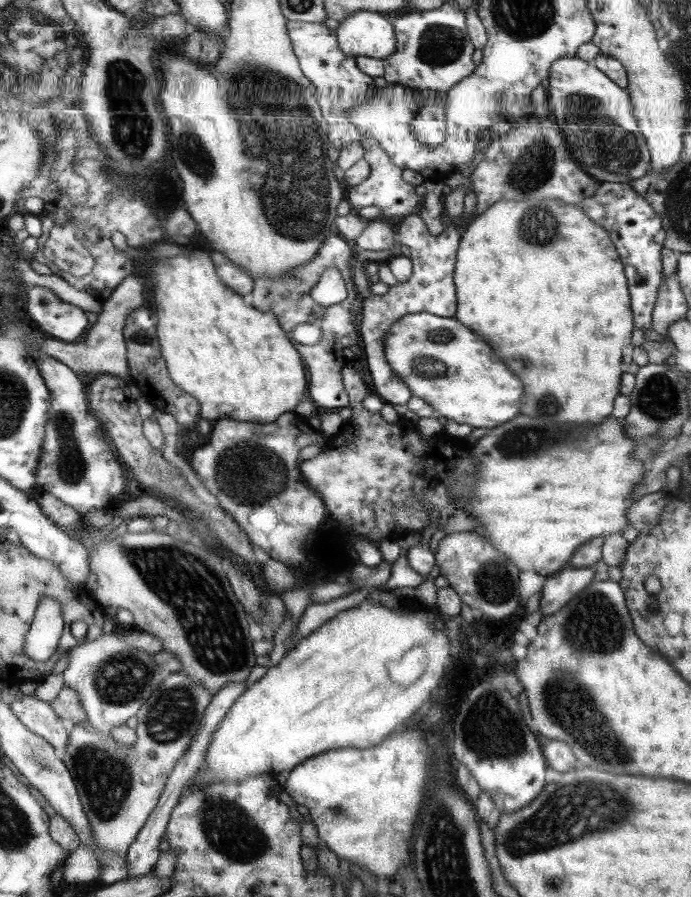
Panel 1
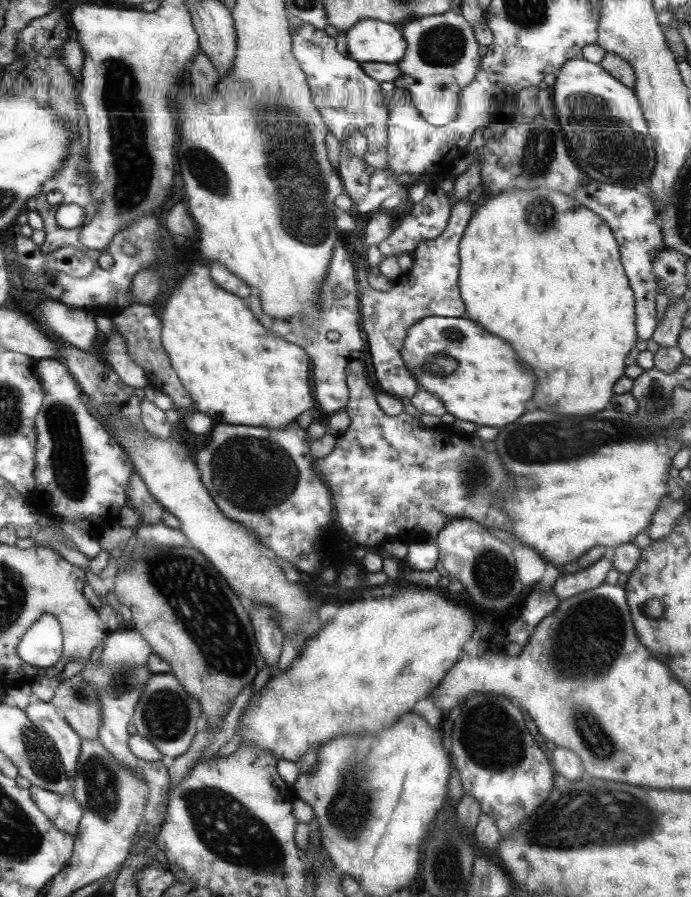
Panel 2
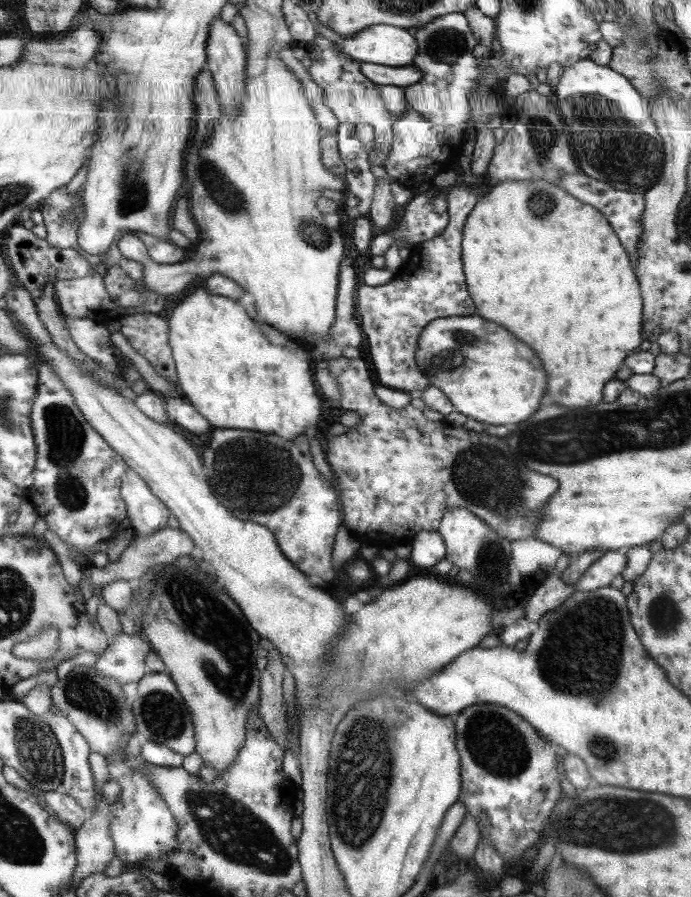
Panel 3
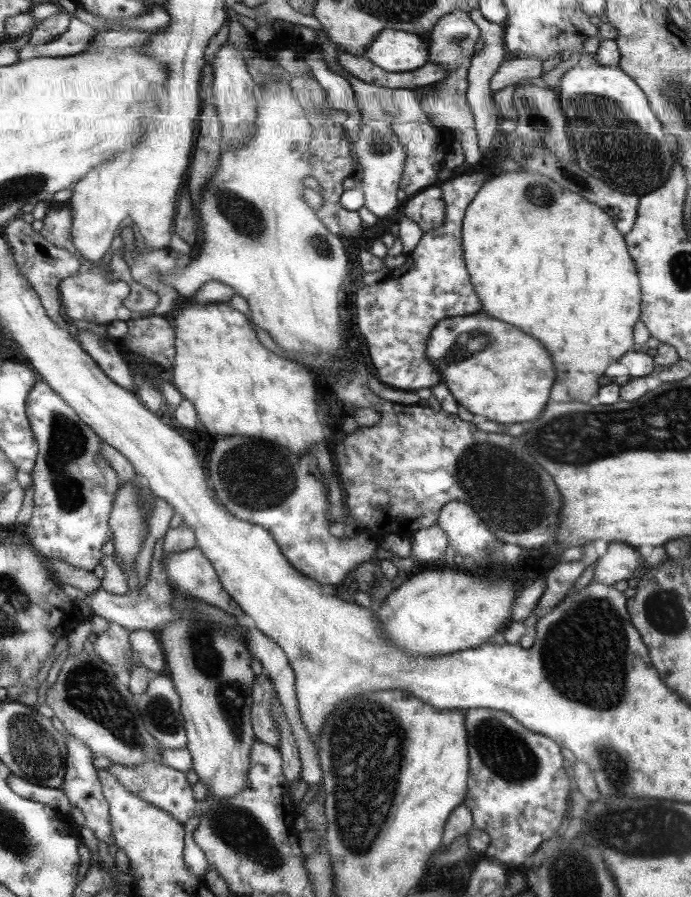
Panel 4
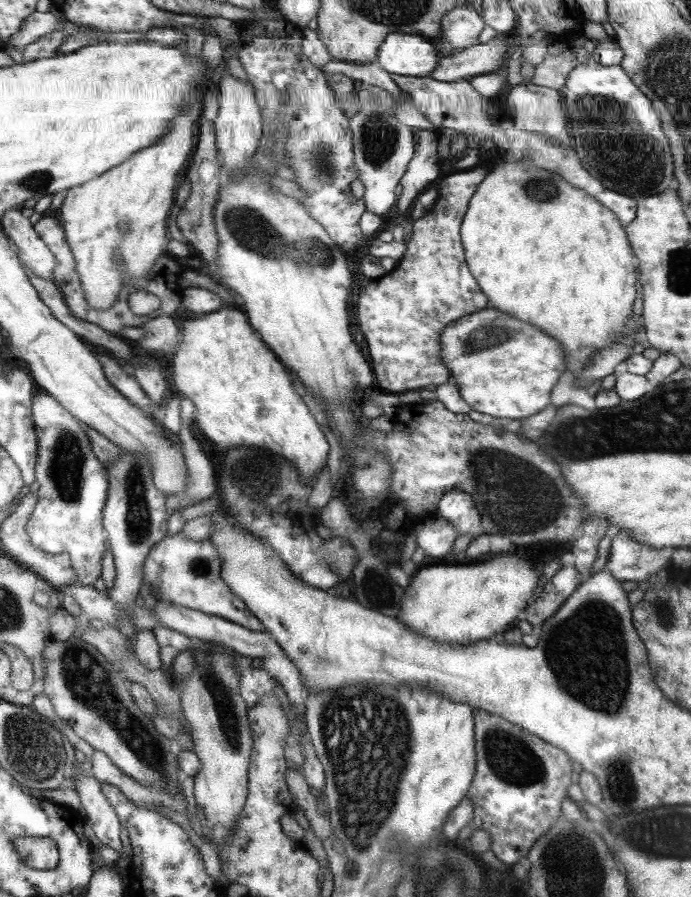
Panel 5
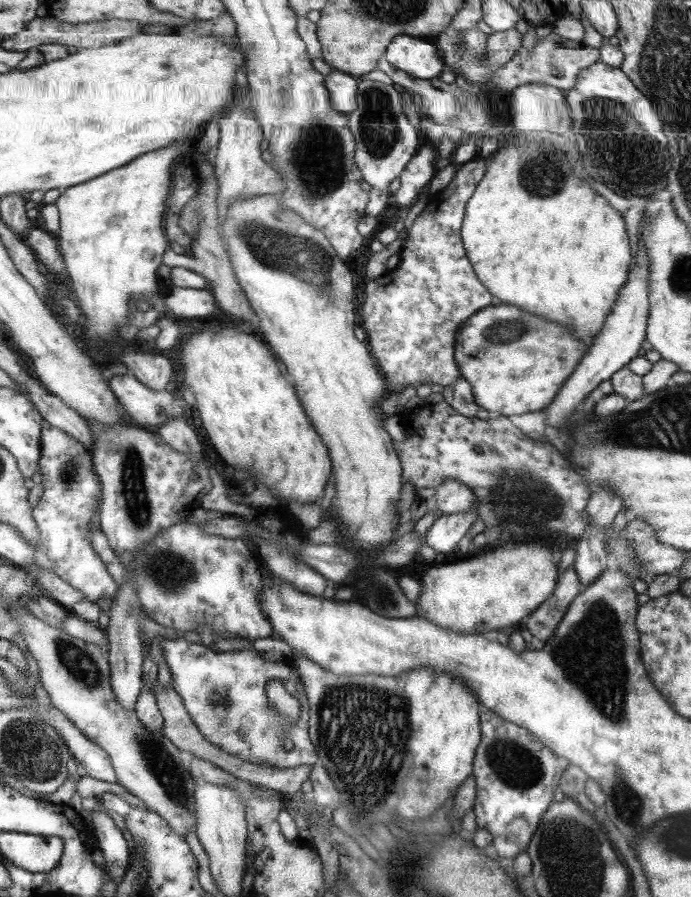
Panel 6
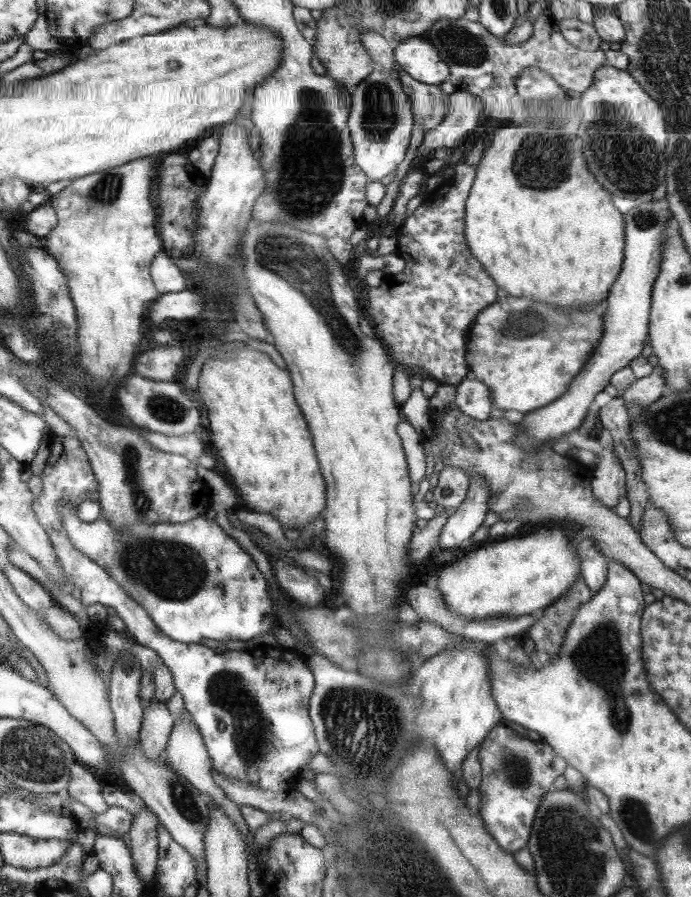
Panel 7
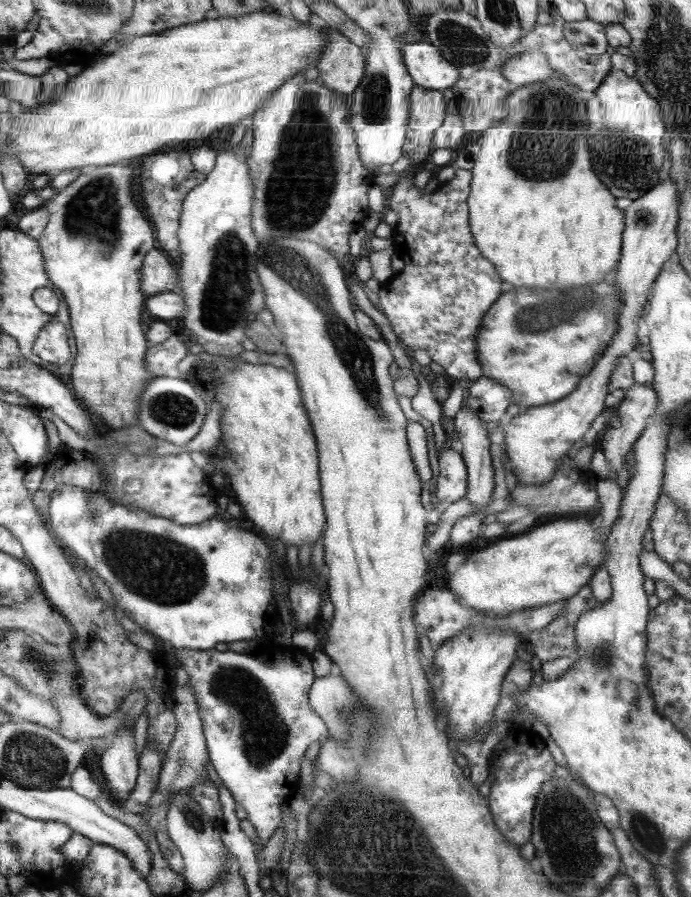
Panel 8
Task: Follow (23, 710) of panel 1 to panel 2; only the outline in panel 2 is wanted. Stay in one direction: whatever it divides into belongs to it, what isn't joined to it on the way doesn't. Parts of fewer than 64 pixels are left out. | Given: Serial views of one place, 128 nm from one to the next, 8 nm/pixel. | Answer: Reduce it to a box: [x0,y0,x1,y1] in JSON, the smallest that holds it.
[24,701,81,782]

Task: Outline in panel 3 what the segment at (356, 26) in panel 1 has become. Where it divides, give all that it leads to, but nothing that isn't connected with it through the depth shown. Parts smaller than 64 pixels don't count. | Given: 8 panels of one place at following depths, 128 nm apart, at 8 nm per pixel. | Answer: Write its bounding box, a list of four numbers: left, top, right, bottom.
[313,18,418,67]

